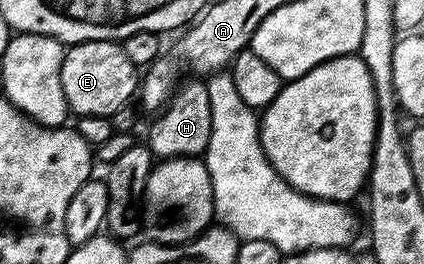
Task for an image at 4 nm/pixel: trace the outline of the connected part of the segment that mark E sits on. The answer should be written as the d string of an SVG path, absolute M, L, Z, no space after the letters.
M77 42L64 53L61 88L65 88L67 109L72 115L106 118L120 113L126 107L123 105L136 97L137 68L119 42Z

